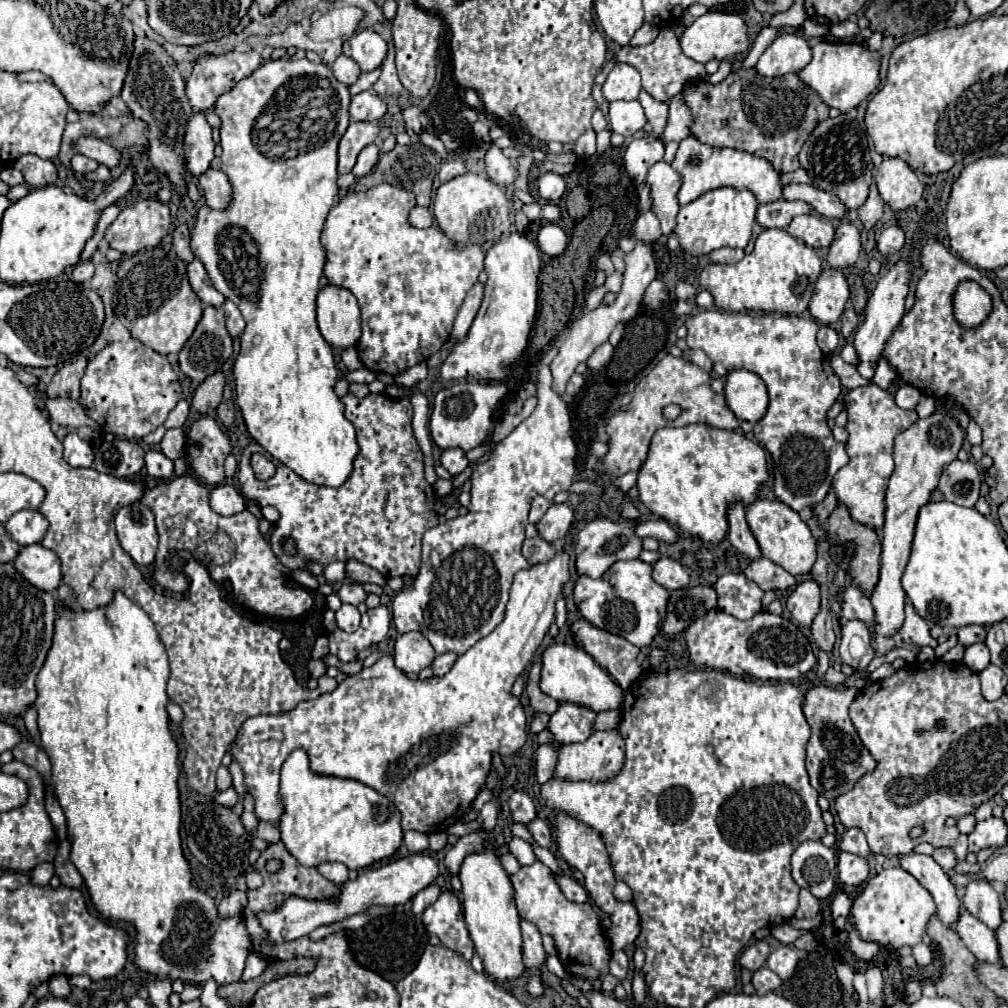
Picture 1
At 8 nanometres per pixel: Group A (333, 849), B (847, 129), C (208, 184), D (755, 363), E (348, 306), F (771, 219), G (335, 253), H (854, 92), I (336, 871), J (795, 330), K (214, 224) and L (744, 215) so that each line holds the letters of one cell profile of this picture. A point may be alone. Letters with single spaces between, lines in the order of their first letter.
A
B
C
D J
E
F
G
H
I
K
L

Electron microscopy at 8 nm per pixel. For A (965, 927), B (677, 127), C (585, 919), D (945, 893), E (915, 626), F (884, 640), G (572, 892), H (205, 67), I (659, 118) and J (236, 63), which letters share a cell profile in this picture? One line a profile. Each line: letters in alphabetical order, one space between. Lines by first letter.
A
B
C
D
E
F
G
H J
I

